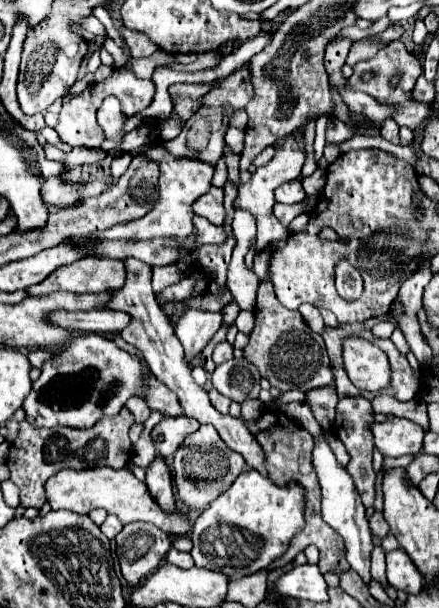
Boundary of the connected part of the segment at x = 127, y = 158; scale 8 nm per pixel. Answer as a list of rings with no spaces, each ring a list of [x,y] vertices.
[[[137,148],[131,152],[124,153],[120,158],[114,159],[111,164],[111,173],[114,181],[117,181],[127,170],[132,158],[136,155],[145,156],[144,148]]]

